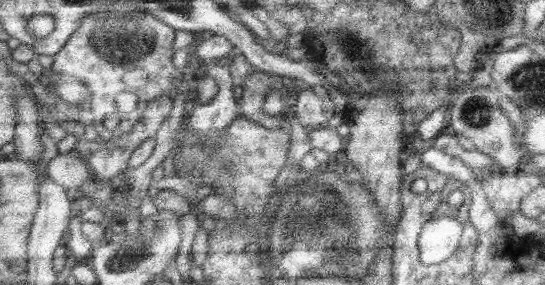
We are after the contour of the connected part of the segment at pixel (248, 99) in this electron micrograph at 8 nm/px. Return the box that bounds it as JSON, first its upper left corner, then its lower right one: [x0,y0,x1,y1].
[240,71,286,129]

